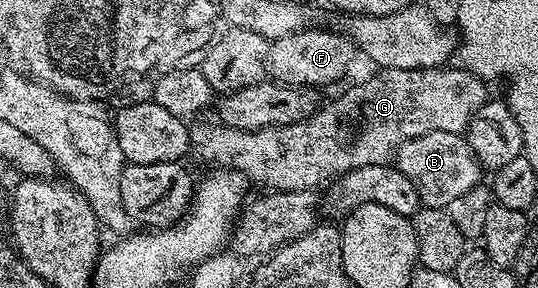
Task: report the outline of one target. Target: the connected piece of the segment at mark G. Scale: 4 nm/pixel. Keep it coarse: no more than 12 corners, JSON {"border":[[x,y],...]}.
{"border":[[456,65],[377,70],[315,118],[190,131],[190,151],[306,191],[406,141],[467,132],[490,95]]}

